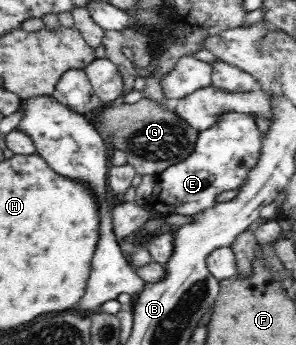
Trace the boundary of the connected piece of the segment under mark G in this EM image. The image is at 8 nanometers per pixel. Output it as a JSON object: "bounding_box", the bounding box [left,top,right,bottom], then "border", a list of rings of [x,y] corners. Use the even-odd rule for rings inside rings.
{"bounding_box":[94,97,199,176],"border":[[[144,97],[135,104],[121,101],[107,105],[94,119],[96,129],[104,134],[114,150],[126,153],[127,164],[136,169],[142,176],[158,176],[164,172],[165,166],[172,166],[188,158],[193,149],[199,131],[180,120],[172,111],[160,109],[155,101]]]}

